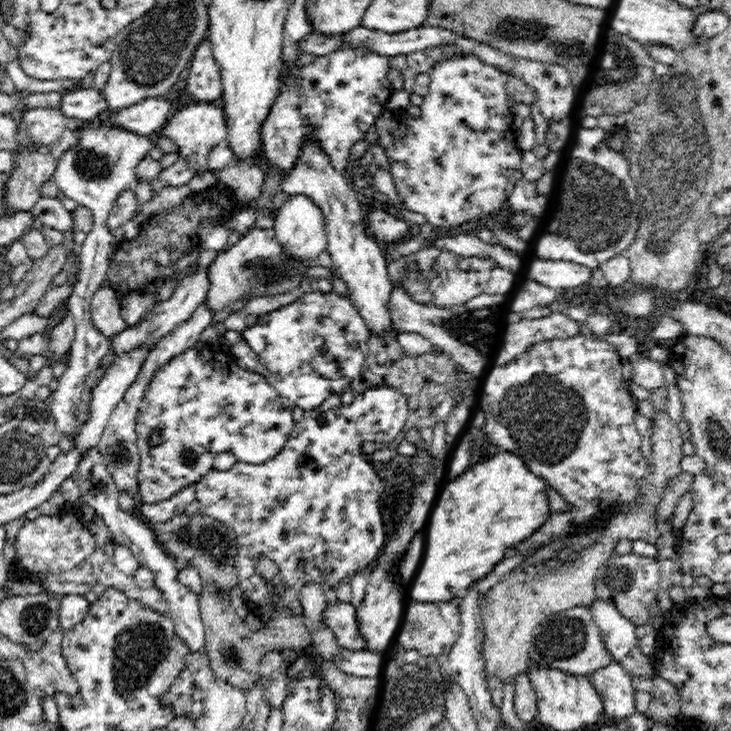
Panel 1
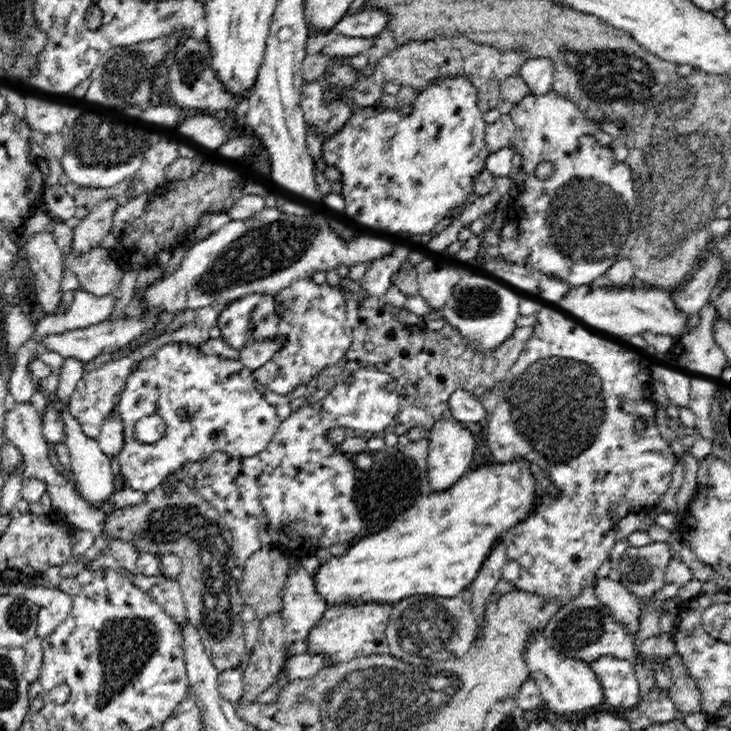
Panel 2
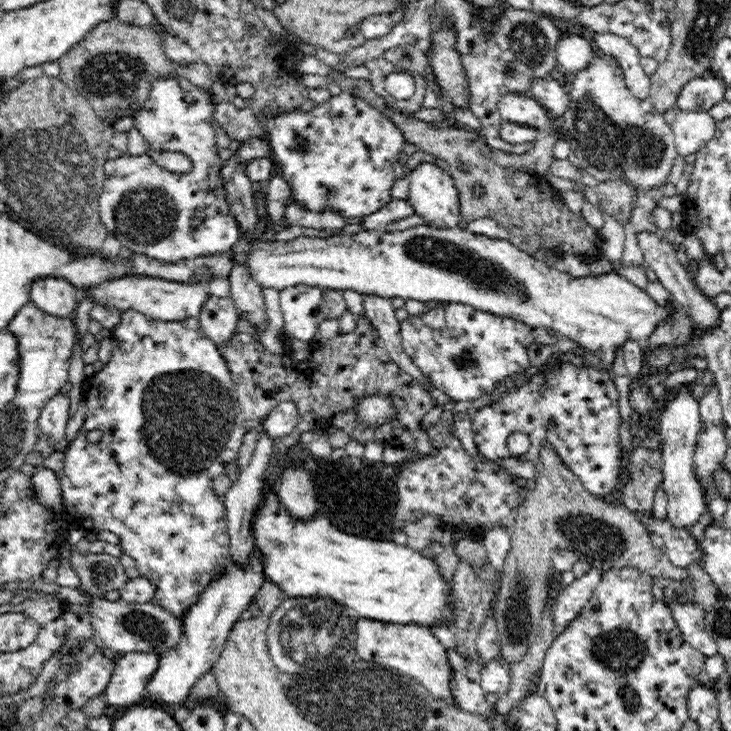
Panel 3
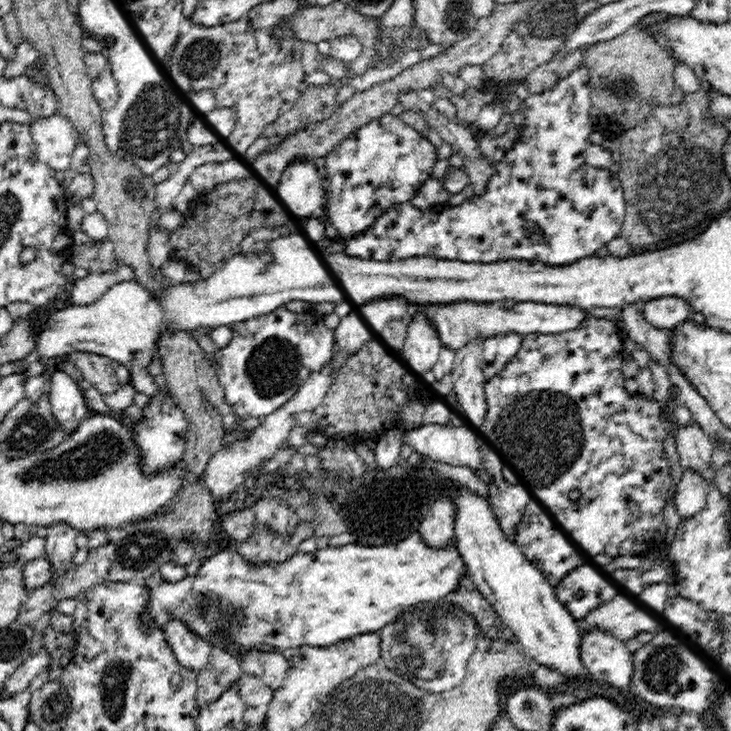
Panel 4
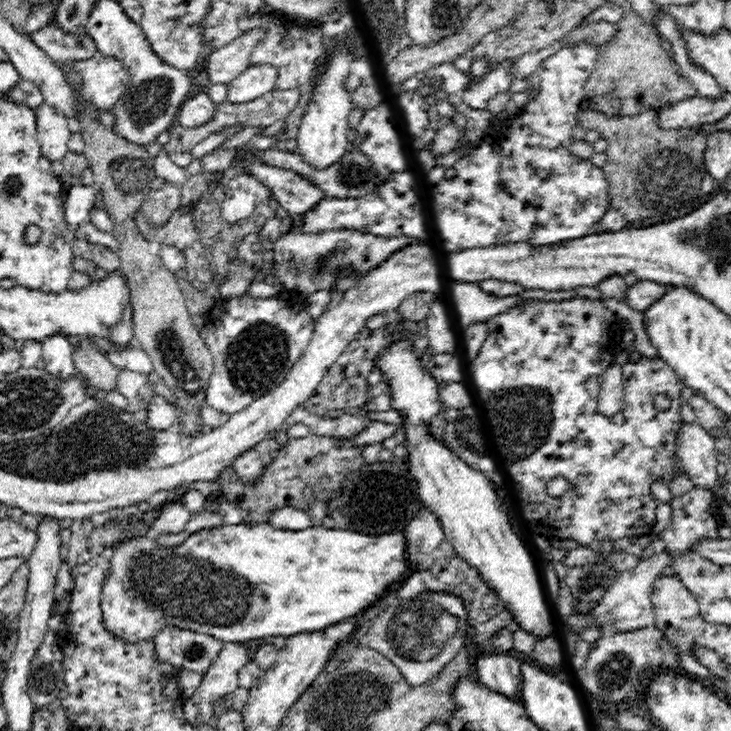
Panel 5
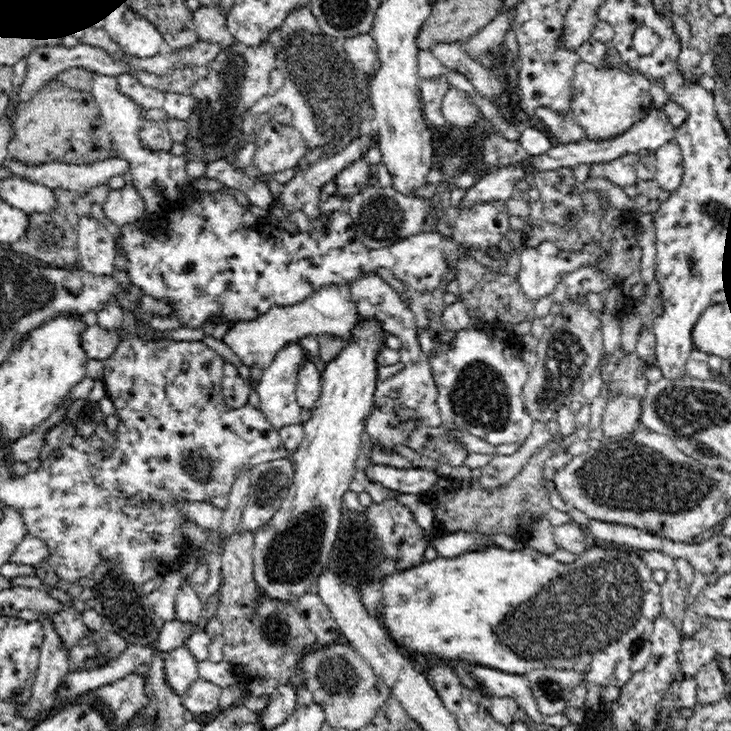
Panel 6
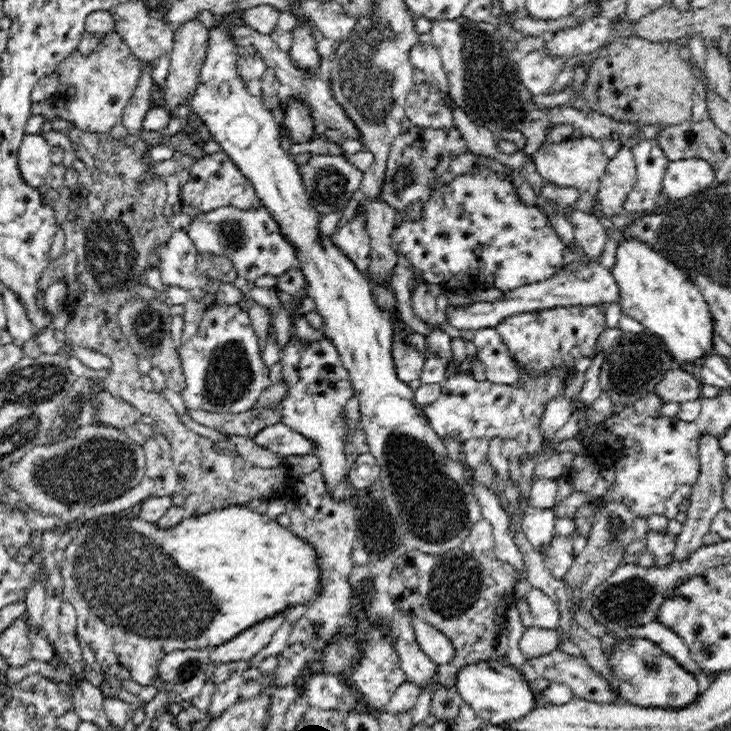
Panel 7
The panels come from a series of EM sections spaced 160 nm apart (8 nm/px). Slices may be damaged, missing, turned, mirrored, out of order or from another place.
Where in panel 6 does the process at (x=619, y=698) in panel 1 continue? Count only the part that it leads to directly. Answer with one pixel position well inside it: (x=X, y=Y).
(x=181, y=667)

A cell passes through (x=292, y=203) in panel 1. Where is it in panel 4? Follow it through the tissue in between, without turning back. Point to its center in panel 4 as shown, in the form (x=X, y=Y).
(x=299, y=191)

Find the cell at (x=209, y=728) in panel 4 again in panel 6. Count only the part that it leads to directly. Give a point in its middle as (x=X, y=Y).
(x=500, y=685)

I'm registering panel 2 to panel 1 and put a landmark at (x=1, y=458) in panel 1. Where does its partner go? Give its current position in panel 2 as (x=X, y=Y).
(x=0, y=449)

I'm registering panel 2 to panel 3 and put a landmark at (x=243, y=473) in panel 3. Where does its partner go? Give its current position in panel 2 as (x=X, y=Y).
(x=492, y=461)

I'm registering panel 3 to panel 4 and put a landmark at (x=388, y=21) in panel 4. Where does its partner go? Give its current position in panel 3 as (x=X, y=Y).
(x=340, y=3)

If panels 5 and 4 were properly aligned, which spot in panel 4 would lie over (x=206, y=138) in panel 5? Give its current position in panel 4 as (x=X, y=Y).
(x=207, y=151)

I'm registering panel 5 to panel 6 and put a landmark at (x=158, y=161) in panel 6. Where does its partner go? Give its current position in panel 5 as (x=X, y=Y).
(x=537, y=117)

